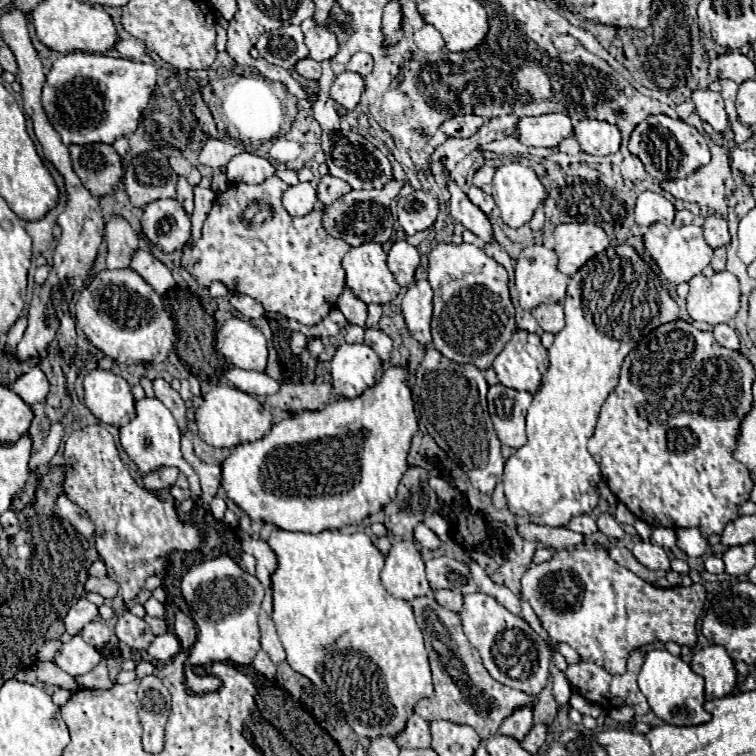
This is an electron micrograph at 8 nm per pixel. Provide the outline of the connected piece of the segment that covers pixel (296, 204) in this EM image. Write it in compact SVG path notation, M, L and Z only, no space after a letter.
M298 183L294 187L288 187L282 195L282 203L284 209L290 215L306 215L314 209L316 205L316 189L312 187L312 183Z

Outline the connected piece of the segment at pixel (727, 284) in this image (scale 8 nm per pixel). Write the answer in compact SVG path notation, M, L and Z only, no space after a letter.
M718 271L712 277L694 275L686 301L690 319L712 325L730 323L740 309L738 279L728 271Z

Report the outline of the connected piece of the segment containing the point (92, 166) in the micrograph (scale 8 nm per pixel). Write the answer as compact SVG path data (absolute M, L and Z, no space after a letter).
M70 145L68 149L76 175L92 195L110 195L122 181L122 159L112 145Z

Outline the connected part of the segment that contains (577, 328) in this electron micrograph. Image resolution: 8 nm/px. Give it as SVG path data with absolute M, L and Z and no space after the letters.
M618 245L618 247L610 247L606 251L602 251L600 255L596 255L594 259L590 259L584 267L580 267L580 271L576 275L570 277L570 283L568 283L568 293L566 293L566 301L564 301L564 313L566 313L566 327L556 333L556 339L552 343L552 347L548 349L548 357L550 357L550 367L548 367L548 373L542 381L542 387L536 391L534 399L532 399L532 405L528 409L528 417L526 417L526 433L528 433L528 443L524 447L520 447L516 451L514 456L506 459L506 465L504 465L504 475L502 475L502 483L504 483L504 495L508 499L508 509L514 513L514 515L520 515L520 517L528 517L532 523L536 525L550 525L550 527L566 527L570 523L572 517L576 515L584 515L584 513L592 513L592 509L598 505L598 483L602 479L600 475L600 467L596 465L596 461L592 459L592 455L586 451L586 443L588 439L592 437L594 433L594 427L596 427L596 421L598 421L598 413L600 413L600 407L602 403L606 401L606 397L610 395L610 391L614 391L616 383L618 383L618 375L620 375L620 365L624 361L624 357L638 345L638 341L648 335L652 329L656 329L658 325L662 323L668 323L668 321L676 321L678 319L678 305L676 301L668 295L668 291L660 285L658 277L654 275L654 271L650 269L650 265L630 247L630 245Z

